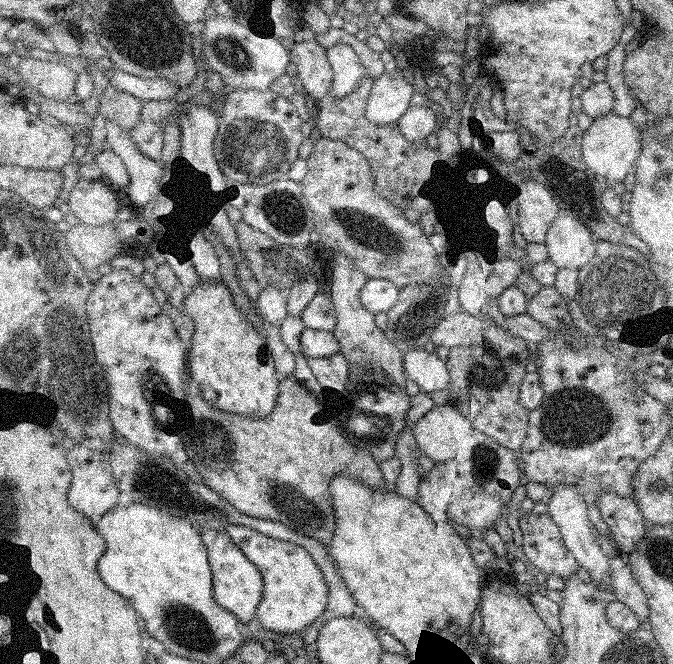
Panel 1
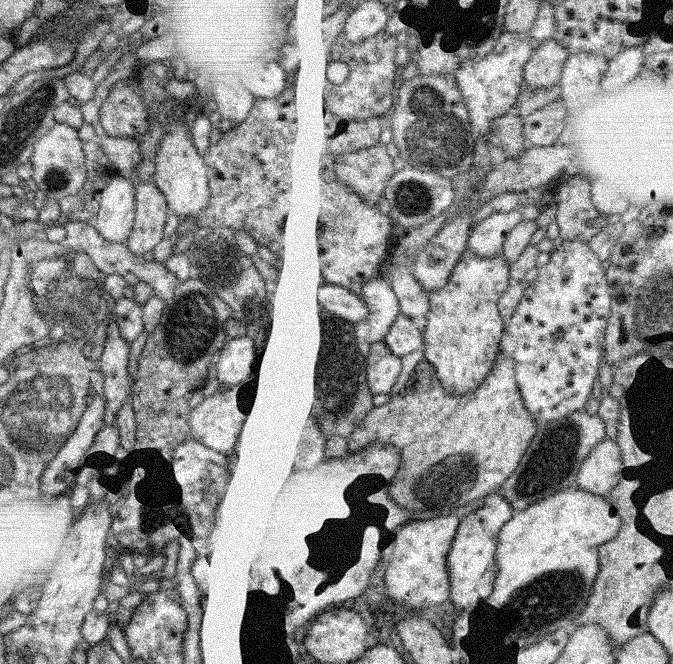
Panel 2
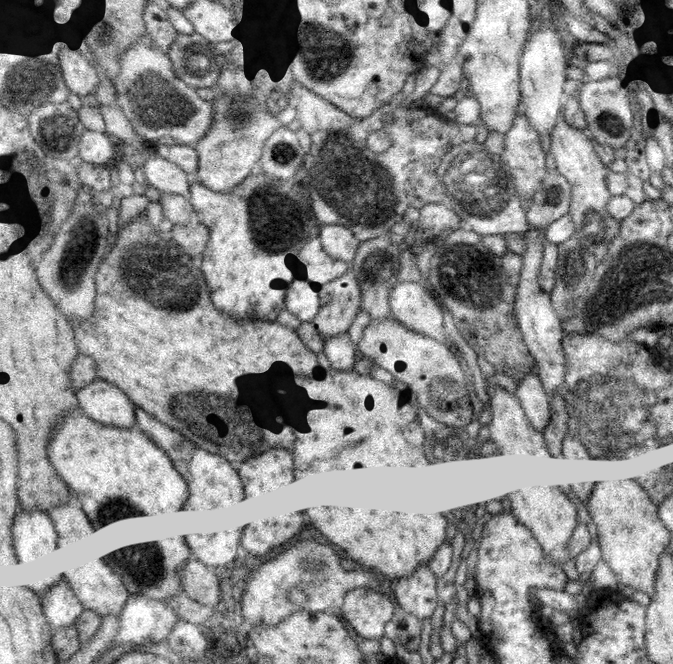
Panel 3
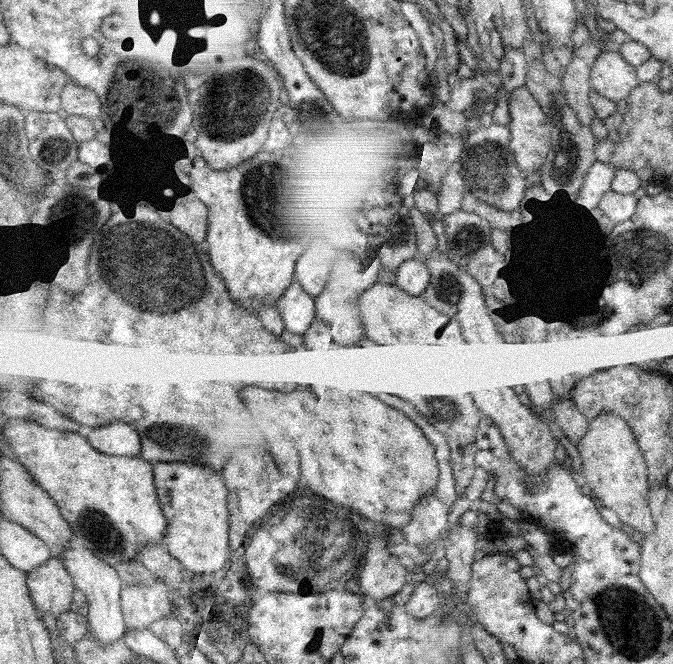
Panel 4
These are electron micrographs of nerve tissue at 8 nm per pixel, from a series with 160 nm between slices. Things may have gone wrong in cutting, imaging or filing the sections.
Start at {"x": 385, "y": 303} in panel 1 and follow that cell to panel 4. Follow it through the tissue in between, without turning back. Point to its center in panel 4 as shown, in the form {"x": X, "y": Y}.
{"x": 313, "y": 272}

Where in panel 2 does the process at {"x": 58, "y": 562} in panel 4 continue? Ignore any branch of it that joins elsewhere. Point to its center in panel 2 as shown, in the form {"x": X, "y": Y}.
{"x": 641, "y": 662}

